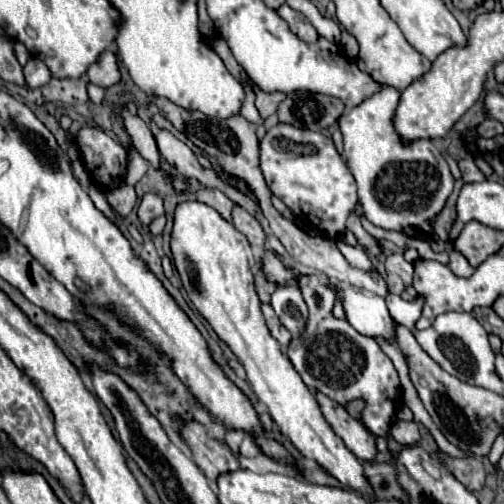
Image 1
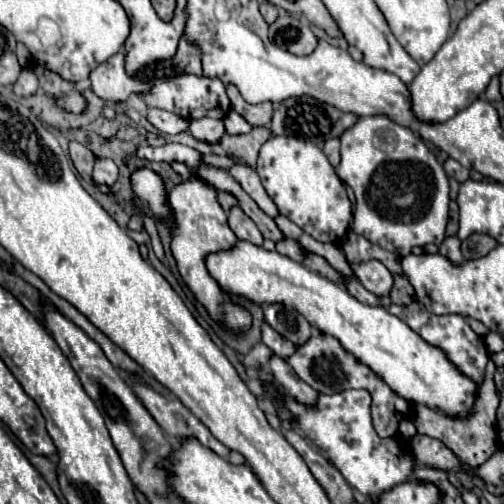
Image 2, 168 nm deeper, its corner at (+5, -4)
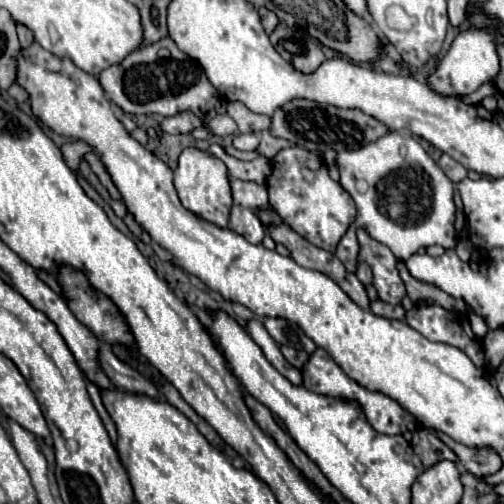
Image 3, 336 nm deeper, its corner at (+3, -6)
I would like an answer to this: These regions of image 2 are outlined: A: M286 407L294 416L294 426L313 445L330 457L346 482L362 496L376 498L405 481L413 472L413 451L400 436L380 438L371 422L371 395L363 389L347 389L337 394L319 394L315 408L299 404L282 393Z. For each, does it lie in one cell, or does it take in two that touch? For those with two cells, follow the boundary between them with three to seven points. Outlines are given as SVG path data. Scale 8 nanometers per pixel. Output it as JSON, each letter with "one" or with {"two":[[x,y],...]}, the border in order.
{"A":"one"}

